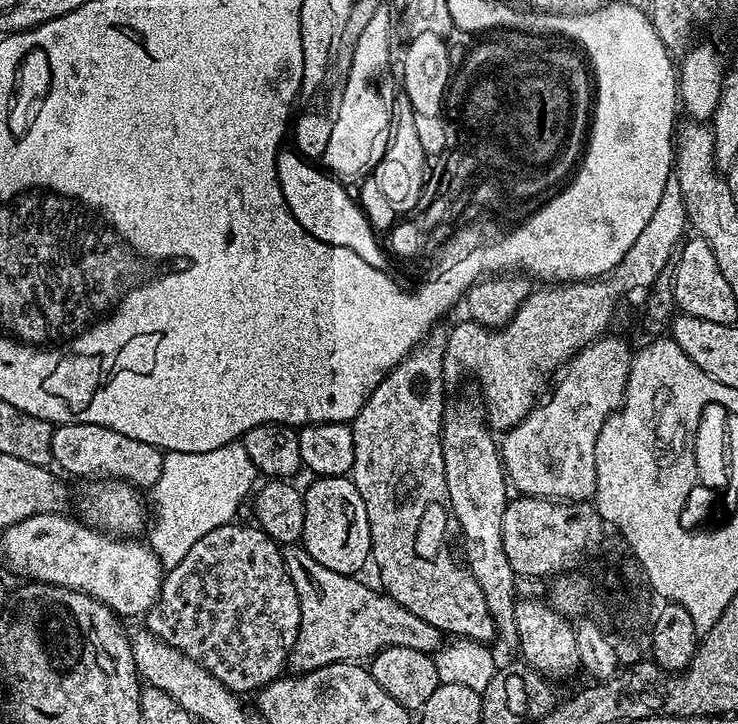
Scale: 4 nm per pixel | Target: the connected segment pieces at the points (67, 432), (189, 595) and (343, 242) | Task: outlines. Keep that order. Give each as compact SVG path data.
M58 424L52 430L52 464L61 473L69 472L79 478L124 480L135 488L152 490L161 477L164 455L161 449L150 446L150 442L126 438L126 434L118 434L118 430L106 426Z
M231 522L211 530L195 542L178 566L166 572L158 598L146 614L146 628L162 642L174 646L174 650L198 662L198 666L210 670L210 674L231 692L256 694L285 675L289 667L288 655L298 638L300 607L294 582L290 582L290 574L286 574L281 545L271 540L259 526L238 523Z
M288 148L281 149L279 155L276 156L276 169L278 170L279 184L282 186L283 198L286 199L287 208L294 214L295 221L308 234L313 234L314 238L318 238L319 241L353 250L358 258L365 259L370 266L385 269L387 267L386 258L376 240L378 238L377 233L369 224L369 220L360 204L353 198L353 195L351 198L339 179L336 179L327 171L318 170L303 160L305 159L297 151L290 148L289 150Z

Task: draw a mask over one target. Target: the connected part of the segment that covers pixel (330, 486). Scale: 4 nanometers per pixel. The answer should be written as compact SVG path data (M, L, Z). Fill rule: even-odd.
M317 476L309 488L303 489L306 506L306 522L302 543L304 549L322 562L326 570L338 570L338 574L356 576L359 568L369 563L372 554L370 518L366 518L366 502L348 476Z

